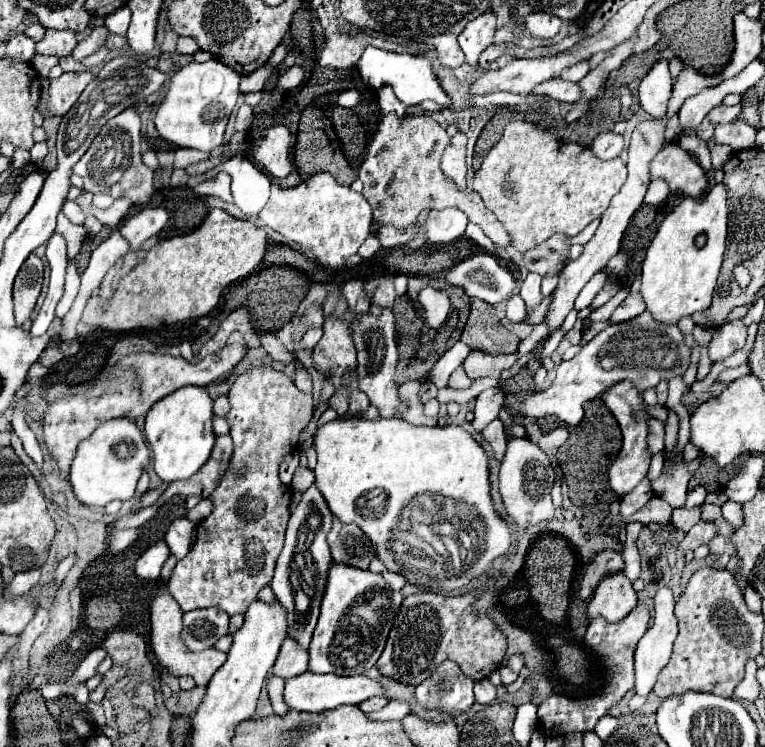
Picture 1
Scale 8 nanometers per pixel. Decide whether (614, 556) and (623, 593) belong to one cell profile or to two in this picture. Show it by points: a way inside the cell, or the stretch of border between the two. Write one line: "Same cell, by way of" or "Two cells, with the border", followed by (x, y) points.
Two cells, with the border (588, 601), (591, 599), (591, 596), (594, 594), (596, 587), (598, 587), (602, 579), (605, 579), (608, 575), (622, 571)

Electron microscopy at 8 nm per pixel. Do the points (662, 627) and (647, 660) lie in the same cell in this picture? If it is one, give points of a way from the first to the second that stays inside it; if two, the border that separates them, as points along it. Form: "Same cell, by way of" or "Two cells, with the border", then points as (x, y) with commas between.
Same cell, by way of (658, 644)

